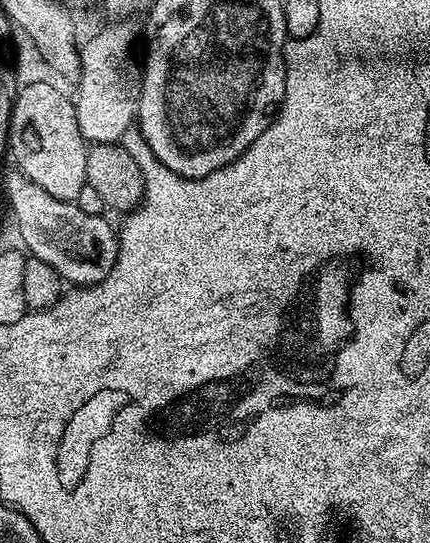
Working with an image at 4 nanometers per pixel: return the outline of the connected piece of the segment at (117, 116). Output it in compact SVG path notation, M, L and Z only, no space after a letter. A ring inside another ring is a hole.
M108 24L100 28L88 41L83 41L80 50L80 97L75 97L76 117L78 118L78 130L82 130L85 141L92 144L115 144L123 137L128 124L133 123L138 112L140 99L140 85L142 83L142 64L136 60L136 36L132 32L124 32L120 24Z

